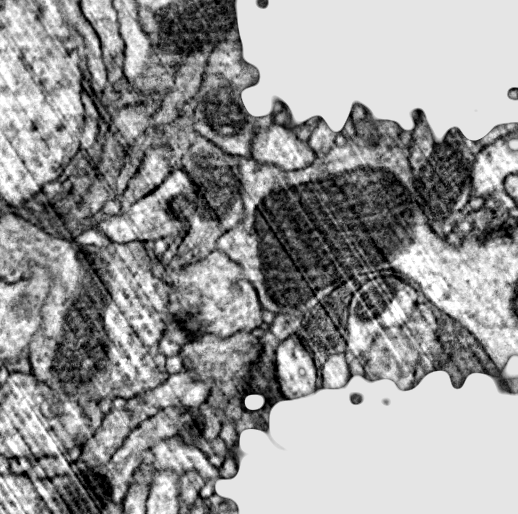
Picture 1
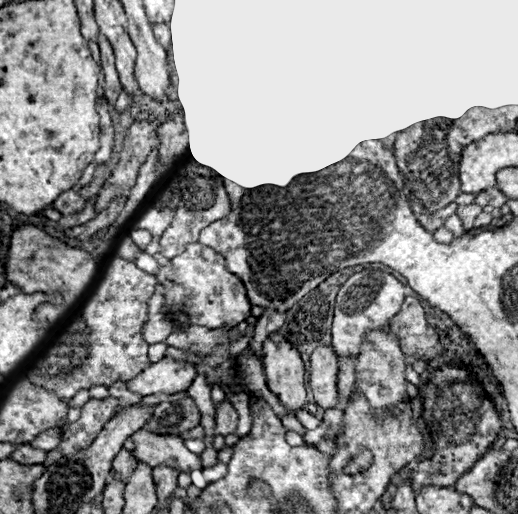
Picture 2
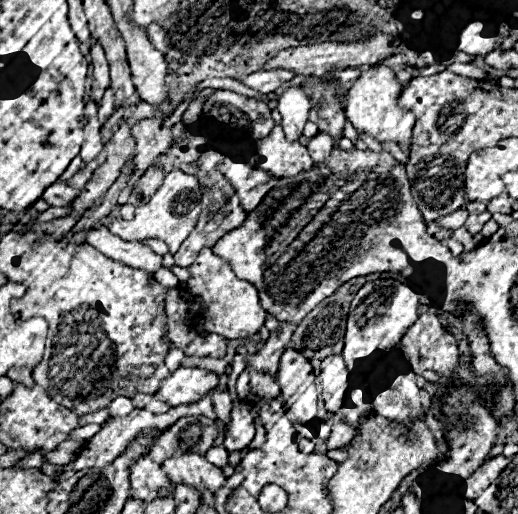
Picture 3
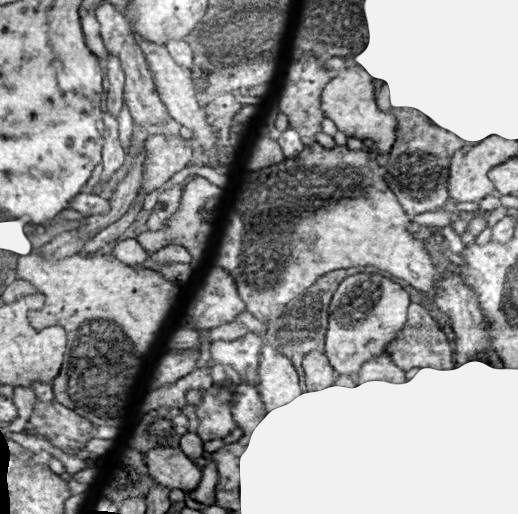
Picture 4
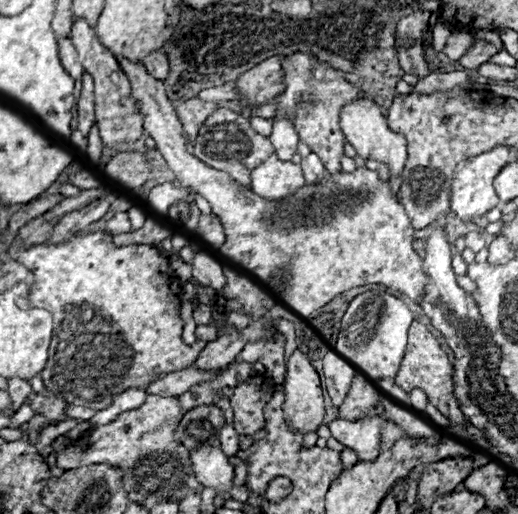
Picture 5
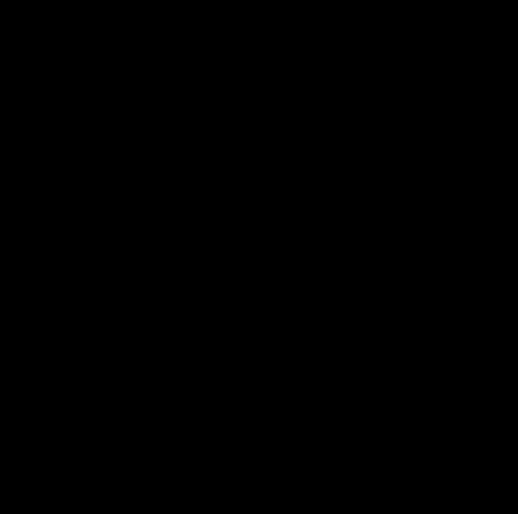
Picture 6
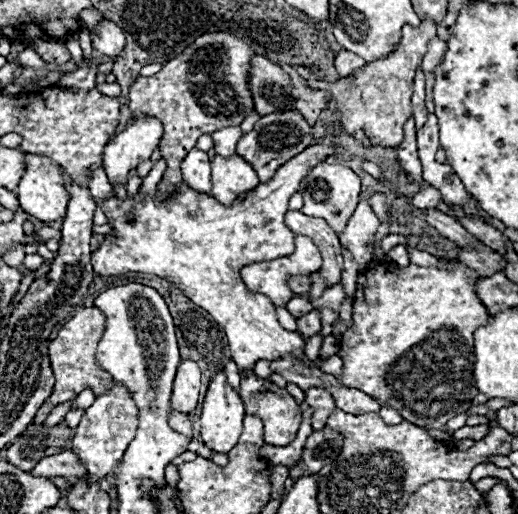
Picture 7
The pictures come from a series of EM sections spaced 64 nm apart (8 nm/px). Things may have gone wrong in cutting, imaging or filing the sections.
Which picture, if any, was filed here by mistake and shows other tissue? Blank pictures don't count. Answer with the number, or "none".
none

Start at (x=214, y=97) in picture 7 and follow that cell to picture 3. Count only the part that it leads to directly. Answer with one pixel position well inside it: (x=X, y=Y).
(x=327, y=114)

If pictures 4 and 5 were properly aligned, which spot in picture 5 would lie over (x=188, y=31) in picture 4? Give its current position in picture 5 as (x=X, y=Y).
(x=160, y=36)

